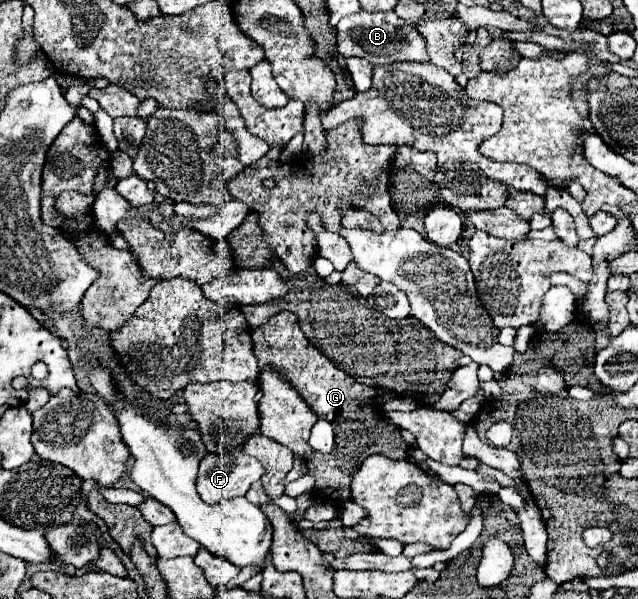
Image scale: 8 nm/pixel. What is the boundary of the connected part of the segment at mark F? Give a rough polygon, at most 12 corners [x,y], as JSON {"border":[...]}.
{"border":[[240,450],[206,454],[196,490],[206,504],[244,496],[262,464]]}

